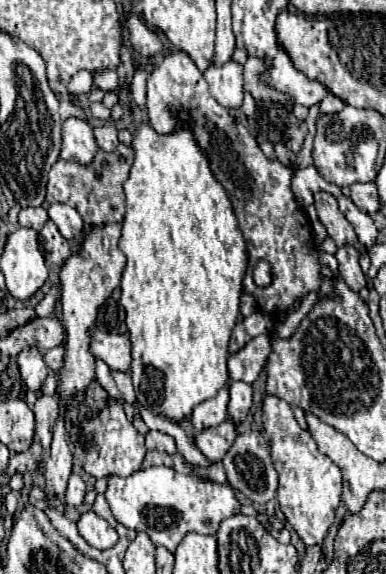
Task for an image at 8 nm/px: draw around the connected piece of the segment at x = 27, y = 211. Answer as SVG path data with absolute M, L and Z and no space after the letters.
M28 206L28 208L22 208L20 214L18 214L18 222L20 226L34 226L34 230L42 230L44 222L48 220L48 212L40 206L40 208L34 208L34 206Z

